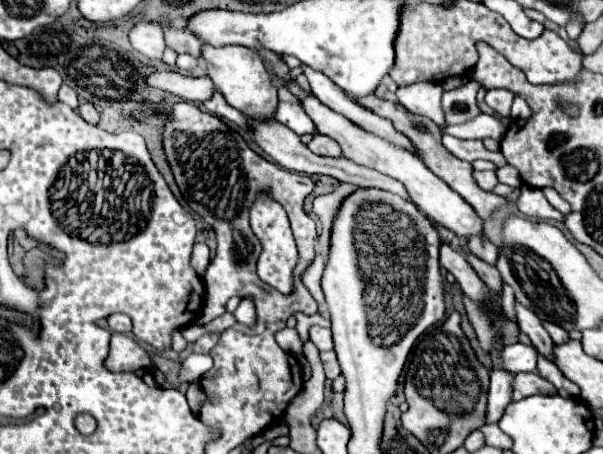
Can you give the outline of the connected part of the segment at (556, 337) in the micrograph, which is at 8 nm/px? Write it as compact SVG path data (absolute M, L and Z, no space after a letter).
M543 321L543 327L551 335L553 343L565 343L565 341L569 341L569 335L567 335L567 331L563 327L559 327L559 325L551 323L551 321Z

